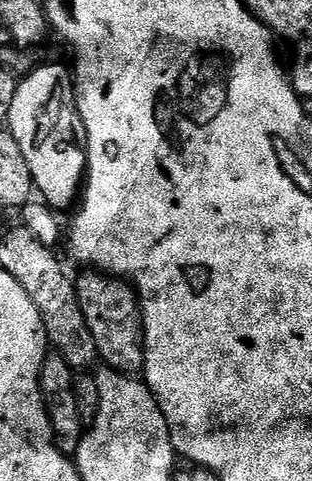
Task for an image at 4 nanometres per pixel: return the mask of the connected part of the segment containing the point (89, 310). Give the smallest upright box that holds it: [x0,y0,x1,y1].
[75,269,145,376]

